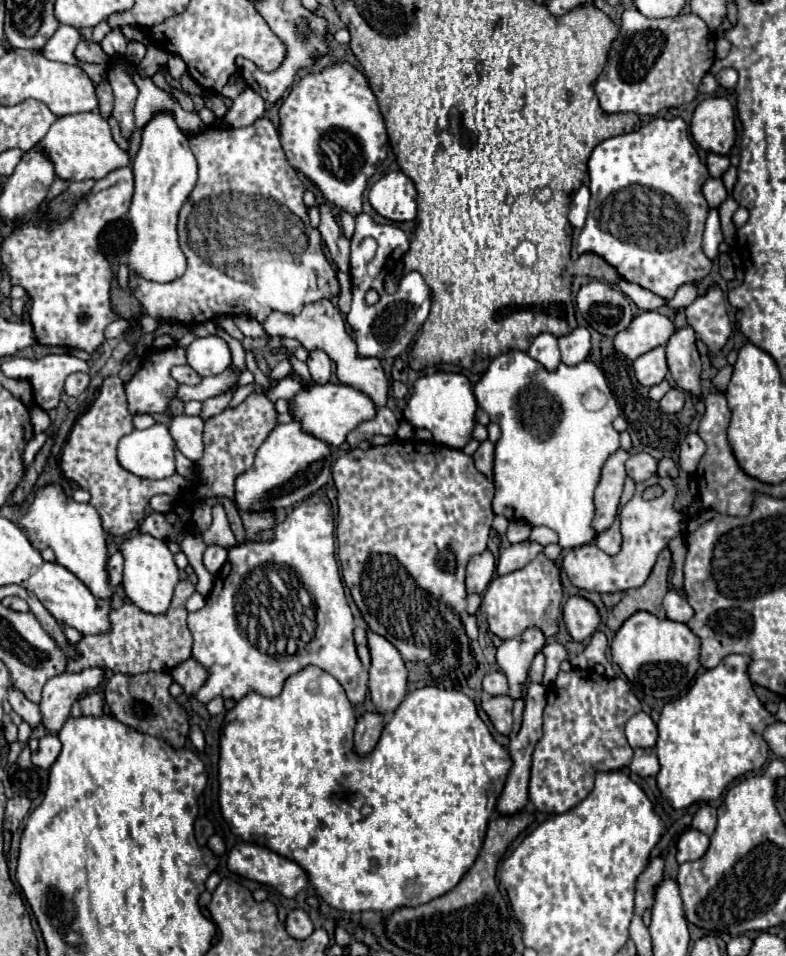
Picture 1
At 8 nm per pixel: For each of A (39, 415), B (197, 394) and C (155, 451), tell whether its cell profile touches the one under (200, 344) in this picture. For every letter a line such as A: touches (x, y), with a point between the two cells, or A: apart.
A: apart
B: touches (217, 373)
C: apart

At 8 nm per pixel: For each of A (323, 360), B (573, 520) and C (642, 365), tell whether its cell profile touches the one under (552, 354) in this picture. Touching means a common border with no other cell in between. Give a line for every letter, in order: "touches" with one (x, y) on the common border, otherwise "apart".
A: apart
B: touches (542, 364)
C: apart

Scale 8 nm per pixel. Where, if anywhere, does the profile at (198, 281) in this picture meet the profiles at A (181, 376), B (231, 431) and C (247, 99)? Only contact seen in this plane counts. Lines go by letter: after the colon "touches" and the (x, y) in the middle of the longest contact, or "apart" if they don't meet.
A: apart
B: apart
C: touches (240, 126)

